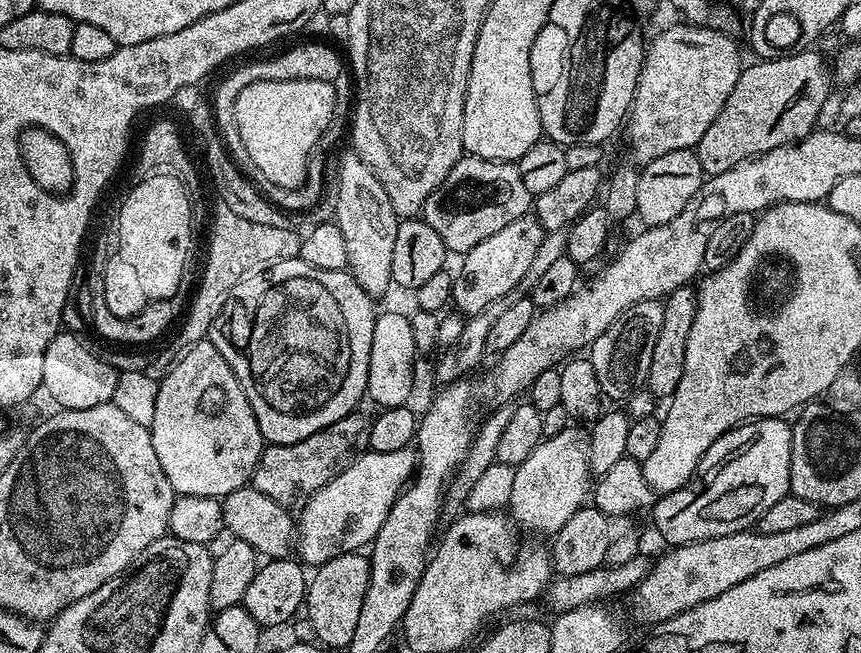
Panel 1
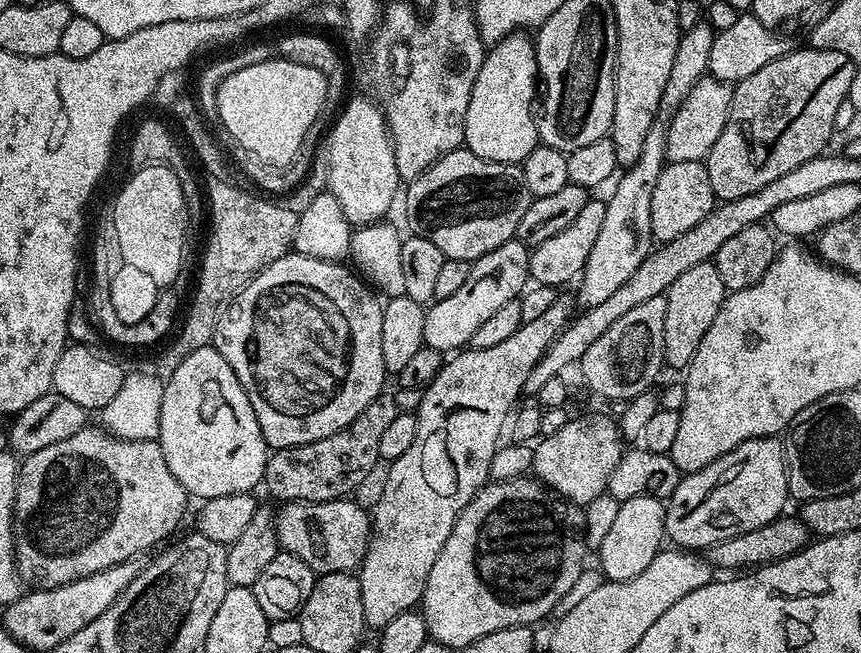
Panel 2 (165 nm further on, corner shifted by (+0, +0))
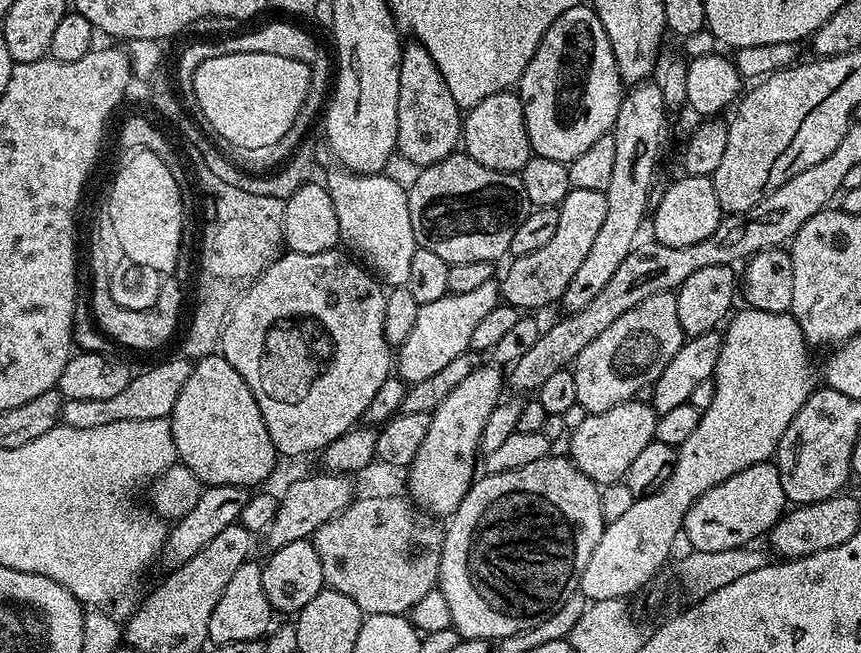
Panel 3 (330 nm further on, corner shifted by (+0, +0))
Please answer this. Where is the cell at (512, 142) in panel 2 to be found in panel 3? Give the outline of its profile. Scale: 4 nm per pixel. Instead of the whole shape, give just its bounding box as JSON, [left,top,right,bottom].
[462,91,533,173]

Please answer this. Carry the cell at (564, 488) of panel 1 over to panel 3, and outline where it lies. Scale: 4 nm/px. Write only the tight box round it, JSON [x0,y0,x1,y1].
[567,398,658,486]

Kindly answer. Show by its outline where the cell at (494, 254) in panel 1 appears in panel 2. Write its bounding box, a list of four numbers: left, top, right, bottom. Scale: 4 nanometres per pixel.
[425,238,530,354]

